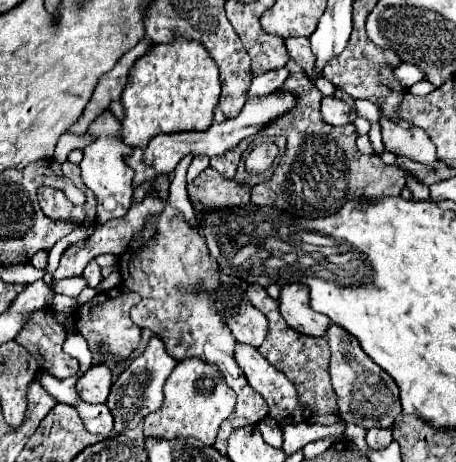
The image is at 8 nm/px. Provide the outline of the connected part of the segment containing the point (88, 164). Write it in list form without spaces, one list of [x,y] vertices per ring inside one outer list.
[[[106,109],[98,119],[94,119],[86,133],[92,135],[94,141],[82,149],[84,151],[84,159],[80,163],[82,181],[88,189],[94,191],[94,195],[98,199],[98,223],[106,223],[108,219],[122,217],[132,203],[134,171],[126,163],[128,155],[132,155],[132,147],[124,145],[120,121],[116,119],[116,115],[110,109]]]

